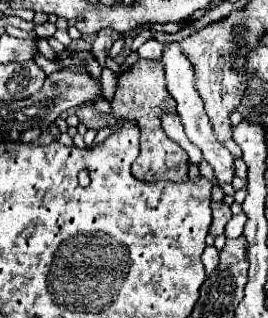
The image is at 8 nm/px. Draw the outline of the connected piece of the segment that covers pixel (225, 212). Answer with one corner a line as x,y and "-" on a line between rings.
212,202
212,224
210,224
210,234
212,236
222,236
226,222
232,218
230,206
224,202

